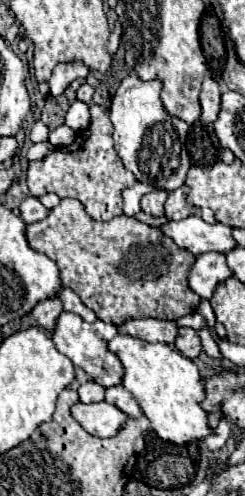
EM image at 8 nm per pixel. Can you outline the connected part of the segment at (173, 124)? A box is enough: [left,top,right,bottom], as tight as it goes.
[109,74,191,192]

